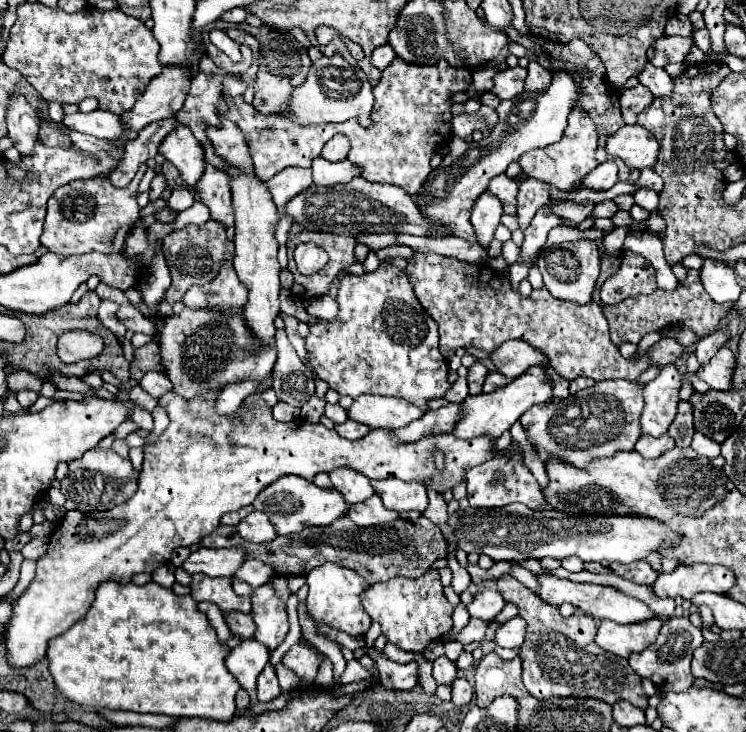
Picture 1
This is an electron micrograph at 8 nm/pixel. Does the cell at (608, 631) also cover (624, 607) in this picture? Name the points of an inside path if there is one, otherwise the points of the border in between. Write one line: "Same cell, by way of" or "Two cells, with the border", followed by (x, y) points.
Two cells, with the border (598, 622), (603, 619), (610, 619), (611, 621), (620, 624), (642, 623), (643, 621), (651, 620), (653, 617), (656, 616)

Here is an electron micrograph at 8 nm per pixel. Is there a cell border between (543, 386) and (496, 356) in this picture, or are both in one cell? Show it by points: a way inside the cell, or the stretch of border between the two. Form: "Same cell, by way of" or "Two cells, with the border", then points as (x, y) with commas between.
Two cells, with the border (510, 381), (520, 377), (529, 367), (545, 365)

